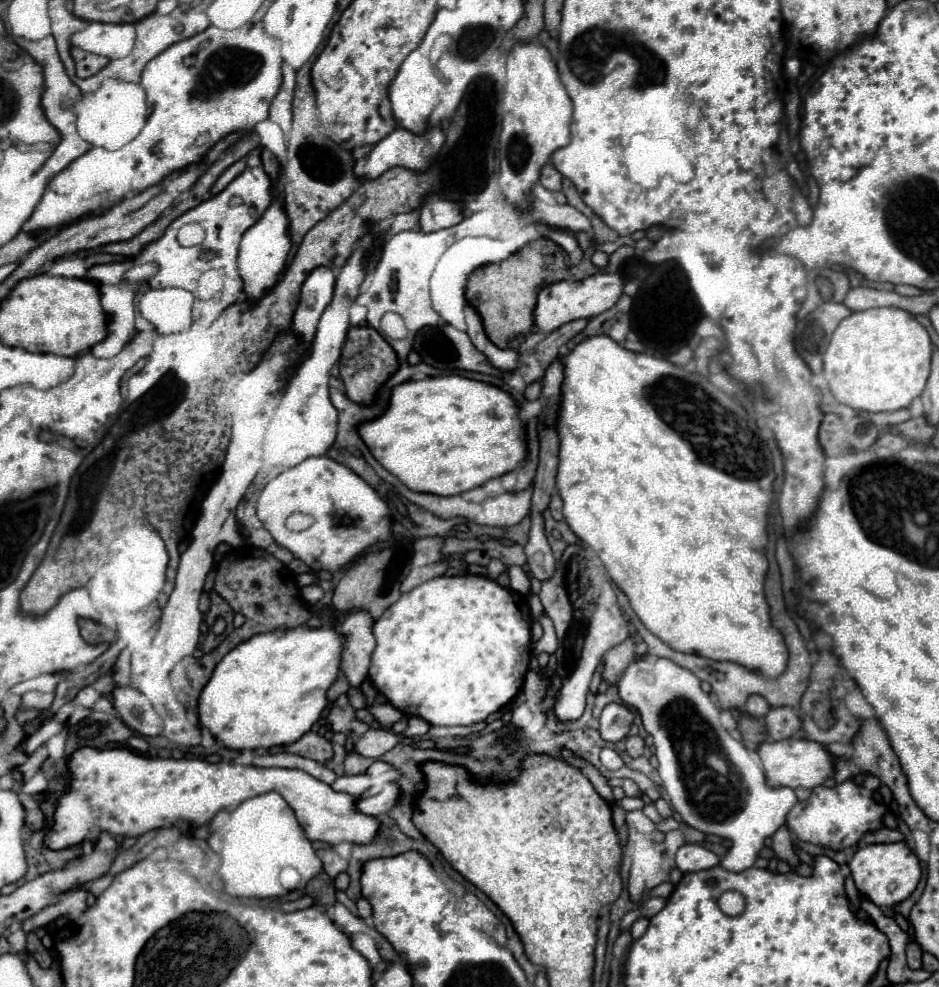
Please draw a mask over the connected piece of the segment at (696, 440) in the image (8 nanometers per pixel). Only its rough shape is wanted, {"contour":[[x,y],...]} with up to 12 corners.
{"contour":[[564,356],[570,530],[678,652],[776,680],[770,448],[704,376]]}

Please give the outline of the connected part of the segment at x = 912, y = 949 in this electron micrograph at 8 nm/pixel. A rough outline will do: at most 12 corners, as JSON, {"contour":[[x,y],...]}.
{"contour":[[918,942],[906,948],[908,966],[918,970],[922,966],[922,948]]}

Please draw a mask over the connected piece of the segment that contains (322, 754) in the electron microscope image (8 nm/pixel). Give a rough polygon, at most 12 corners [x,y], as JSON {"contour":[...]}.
{"contour":[[306,732],[284,752],[326,762],[332,744],[316,732]]}

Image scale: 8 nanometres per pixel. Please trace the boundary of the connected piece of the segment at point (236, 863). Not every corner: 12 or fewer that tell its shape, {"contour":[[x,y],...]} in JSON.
{"contour":[[276,792],[218,830],[236,898],[280,898],[322,860]]}

